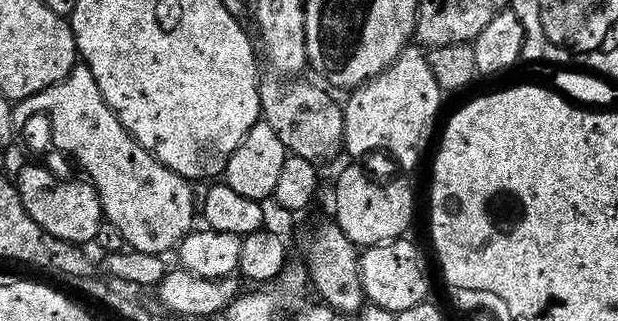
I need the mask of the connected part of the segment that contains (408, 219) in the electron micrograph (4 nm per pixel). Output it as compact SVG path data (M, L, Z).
M352 163L346 168L336 185L336 217L338 227L350 238L353 246L360 249L372 248L378 245L388 244L392 241L405 238L416 217L416 193L411 183L406 179L400 179L384 187L376 185L364 176L359 164Z

